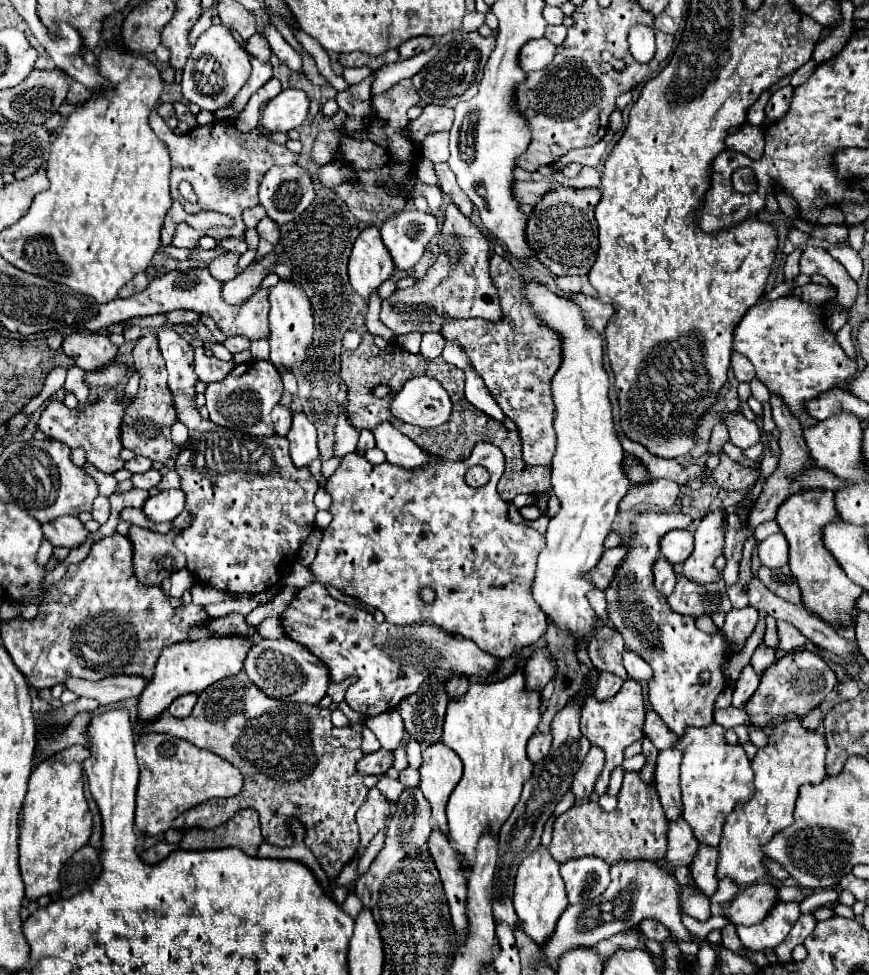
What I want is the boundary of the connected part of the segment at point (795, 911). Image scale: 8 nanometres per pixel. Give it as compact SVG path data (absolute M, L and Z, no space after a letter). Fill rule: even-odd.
M778 902L760 924L736 926L736 932L746 948L772 950L786 940L798 916L800 916L798 902Z

